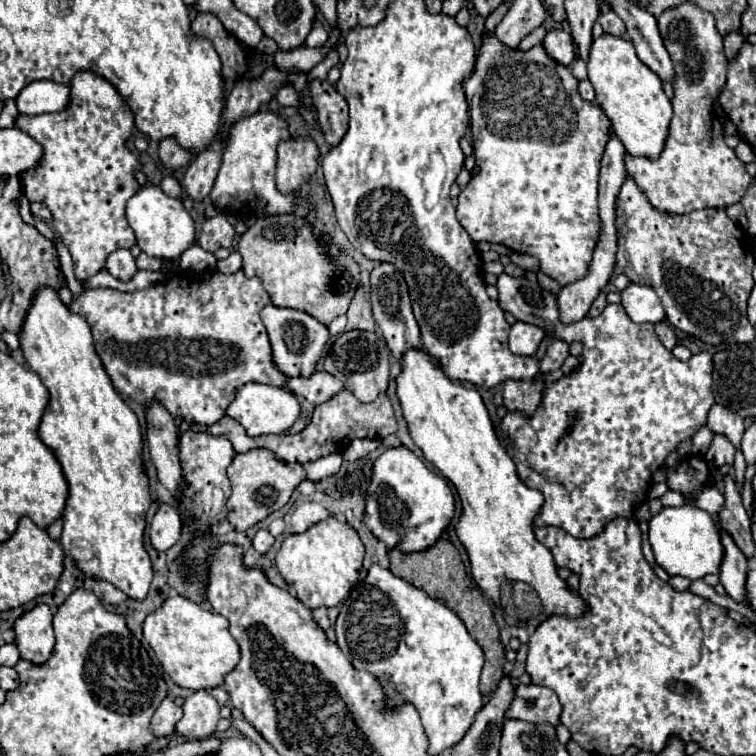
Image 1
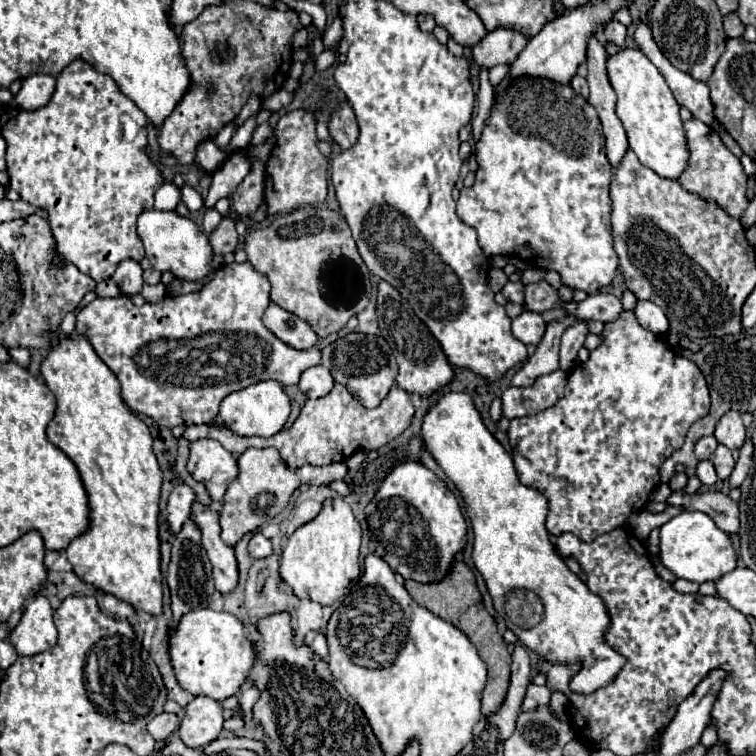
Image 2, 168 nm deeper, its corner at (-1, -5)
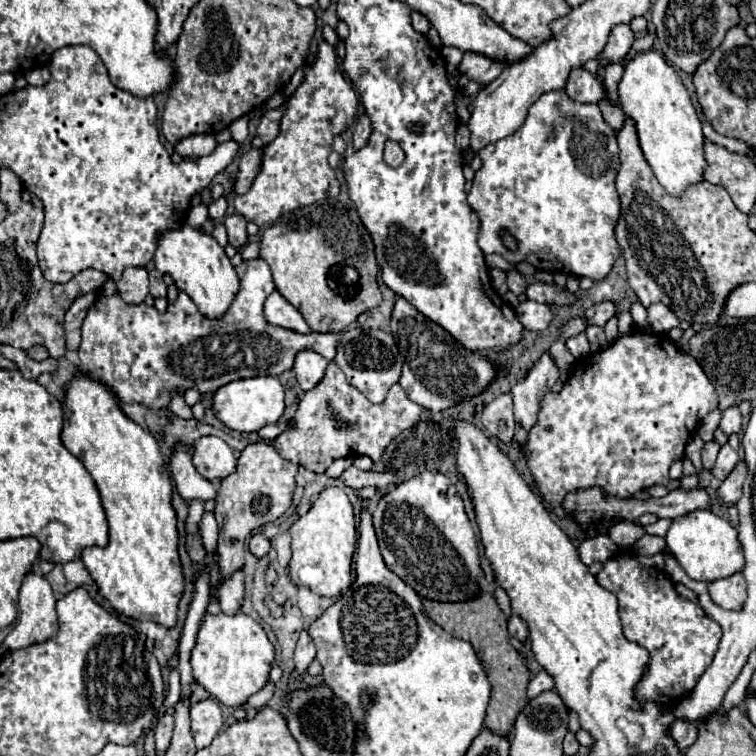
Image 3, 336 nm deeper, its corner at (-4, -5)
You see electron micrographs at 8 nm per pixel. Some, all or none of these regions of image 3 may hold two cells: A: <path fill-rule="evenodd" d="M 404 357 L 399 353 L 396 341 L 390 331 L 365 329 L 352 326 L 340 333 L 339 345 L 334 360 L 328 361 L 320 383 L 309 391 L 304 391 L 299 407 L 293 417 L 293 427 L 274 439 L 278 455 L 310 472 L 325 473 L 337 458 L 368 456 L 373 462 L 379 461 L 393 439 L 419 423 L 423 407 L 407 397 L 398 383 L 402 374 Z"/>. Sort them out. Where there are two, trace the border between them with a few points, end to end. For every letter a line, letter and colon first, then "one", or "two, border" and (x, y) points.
A: two, border (334, 360), (346, 379), (372, 402), (379, 403), (388, 390), (397, 383)

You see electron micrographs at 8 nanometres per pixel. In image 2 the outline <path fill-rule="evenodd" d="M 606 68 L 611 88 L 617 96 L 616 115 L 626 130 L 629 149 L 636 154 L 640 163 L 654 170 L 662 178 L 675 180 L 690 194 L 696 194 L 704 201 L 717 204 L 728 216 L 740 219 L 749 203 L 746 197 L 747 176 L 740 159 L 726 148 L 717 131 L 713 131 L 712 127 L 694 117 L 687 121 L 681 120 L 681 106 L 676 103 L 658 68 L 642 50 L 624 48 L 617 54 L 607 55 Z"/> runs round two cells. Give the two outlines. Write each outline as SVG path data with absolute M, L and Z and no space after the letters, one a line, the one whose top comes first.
M624 48L617 54L607 55L606 68L611 88L617 96L615 112L626 130L629 149L636 154L642 165L654 170L658 176L671 180L679 178L687 166L689 152L683 130L683 120L679 113L681 106L676 103L670 88L666 85L666 80L646 54L638 48Z
M697 118L683 121L683 130L689 158L686 168L675 181L690 194L696 194L704 201L717 204L728 216L740 219L749 203L746 197L747 176L740 159L726 148L717 131L713 131L712 127Z

